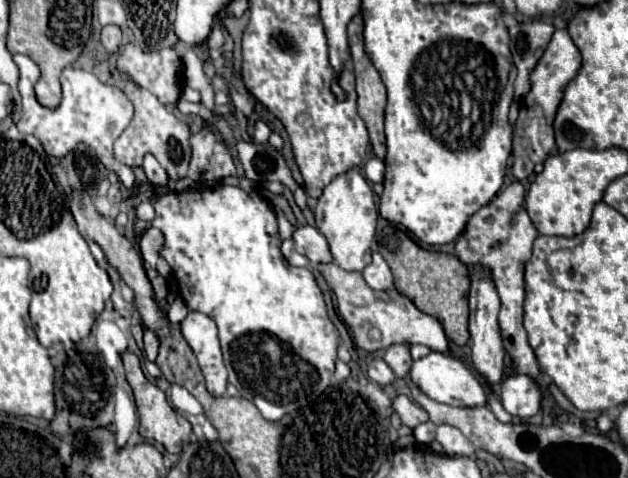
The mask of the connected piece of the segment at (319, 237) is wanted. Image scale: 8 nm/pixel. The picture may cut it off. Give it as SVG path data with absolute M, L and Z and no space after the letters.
M306 225L306 227L296 227L294 231L294 243L296 243L296 251L306 255L310 259L312 265L318 265L318 263L332 263L332 253L328 249L328 243L326 243L326 237Z

